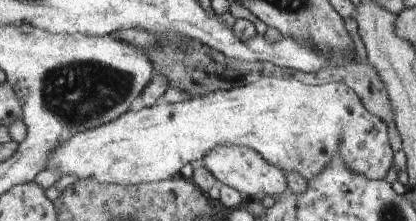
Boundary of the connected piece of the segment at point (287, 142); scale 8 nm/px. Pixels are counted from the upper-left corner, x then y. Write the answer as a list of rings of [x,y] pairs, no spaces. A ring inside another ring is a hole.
[[[298,75],[290,77],[263,77],[254,83],[235,87],[230,90],[216,90],[208,95],[201,95],[198,97],[191,96],[189,99],[181,101],[180,103],[165,103],[159,102],[152,107],[137,106],[137,108],[125,113],[113,122],[104,124],[103,126],[94,128],[90,131],[85,131],[76,134],[71,140],[67,141],[63,146],[60,146],[49,159],[48,167],[62,172],[62,175],[75,175],[79,179],[95,179],[100,183],[113,183],[118,185],[138,185],[141,183],[157,183],[159,181],[166,181],[167,179],[176,177],[181,172],[183,166],[187,164],[196,165],[203,162],[204,158],[210,150],[216,146],[221,145],[239,145],[242,147],[249,147],[260,152],[269,162],[275,166],[281,167],[286,174],[290,172],[298,172],[307,180],[313,180],[319,177],[324,172],[325,168],[331,166],[333,160],[337,155],[341,155],[347,163],[347,166],[357,174],[365,175],[369,179],[382,179],[387,176],[389,168],[393,166],[393,148],[391,148],[391,140],[389,140],[389,126],[382,118],[375,116],[365,106],[361,97],[349,88],[345,83],[326,83],[317,82],[310,78],[305,78]]]

